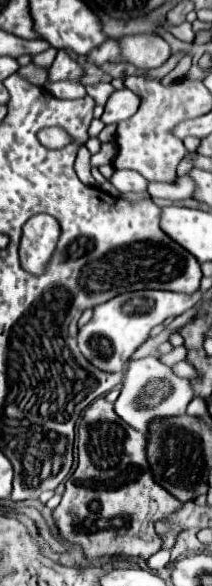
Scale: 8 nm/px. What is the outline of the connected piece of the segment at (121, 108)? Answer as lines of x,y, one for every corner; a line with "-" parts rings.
122,88
122,90
116,90
108,102
106,102
106,108
104,108
104,114
102,114
102,122
104,124
118,124
122,120
128,120
140,106
140,98
130,92
128,88

